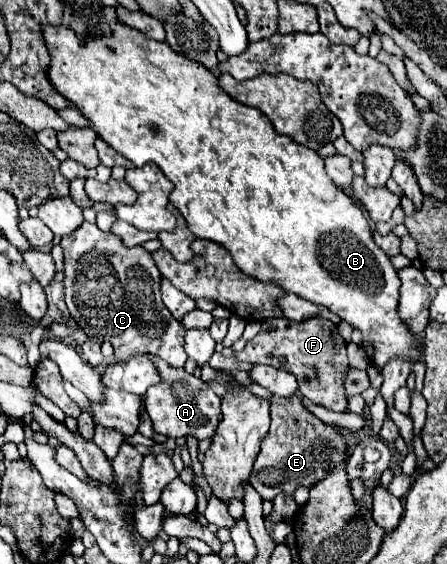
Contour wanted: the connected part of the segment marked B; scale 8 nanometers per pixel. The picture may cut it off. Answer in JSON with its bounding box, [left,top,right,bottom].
[45,23,421,371]

